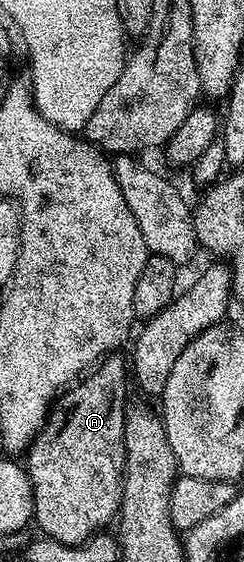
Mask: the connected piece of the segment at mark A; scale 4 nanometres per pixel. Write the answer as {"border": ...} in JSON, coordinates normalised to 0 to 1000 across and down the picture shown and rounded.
{"border":[[[451,641],[414,646],[418,660],[324,671],[217,717],[172,765],[102,802],[98,835],[123,845],[139,877],[135,927],[184,956],[246,968],[328,972],[385,950],[406,948],[488,913],[500,883],[500,851],[512,833],[508,762],[520,717],[516,673],[484,665]]]}

